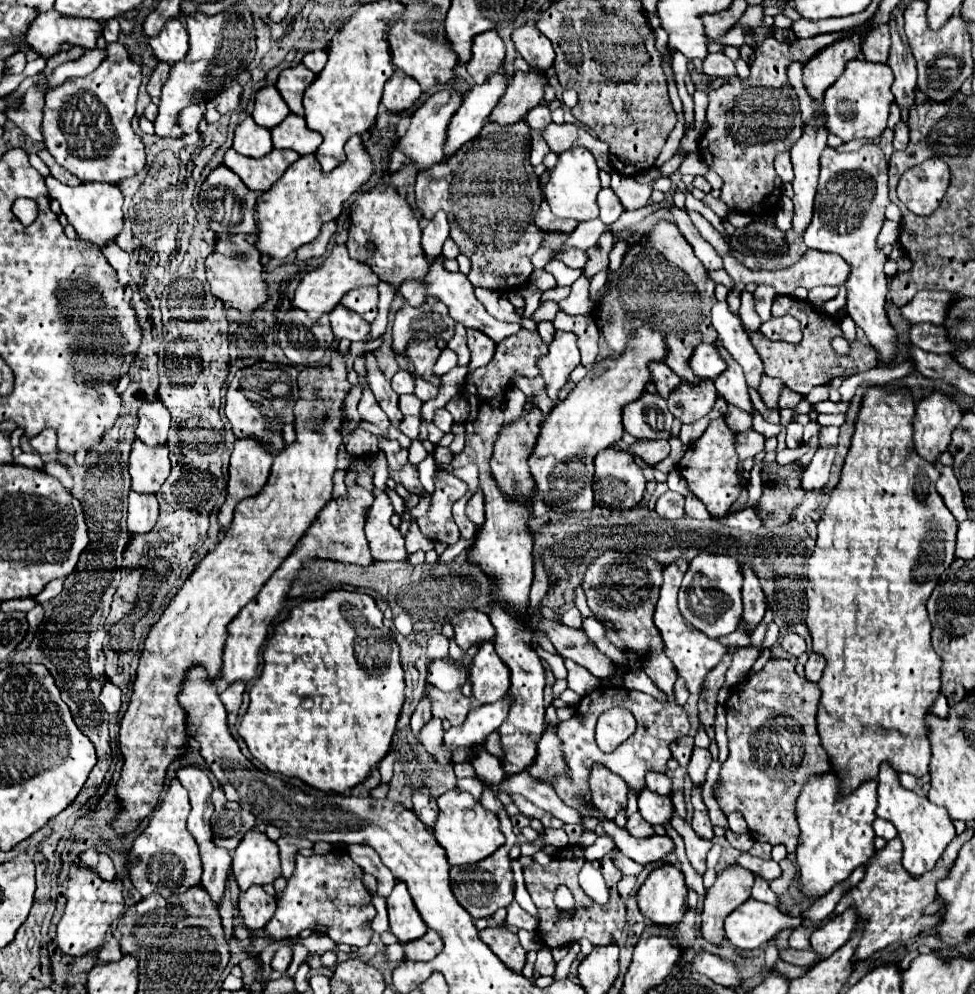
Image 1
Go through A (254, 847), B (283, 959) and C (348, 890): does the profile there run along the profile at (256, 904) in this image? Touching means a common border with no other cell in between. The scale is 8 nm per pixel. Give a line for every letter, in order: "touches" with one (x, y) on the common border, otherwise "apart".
A: touches (250, 886)
B: apart
C: touches (272, 915)

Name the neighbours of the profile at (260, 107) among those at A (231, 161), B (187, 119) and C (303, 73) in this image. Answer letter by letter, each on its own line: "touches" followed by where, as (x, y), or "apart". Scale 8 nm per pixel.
A: apart
B: apart
C: touches (282, 98)

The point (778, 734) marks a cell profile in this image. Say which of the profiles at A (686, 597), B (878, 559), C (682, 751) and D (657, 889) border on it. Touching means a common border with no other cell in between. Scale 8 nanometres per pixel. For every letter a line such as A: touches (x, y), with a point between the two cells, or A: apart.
A: apart
B: touches (818, 729)
C: apart
D: apart

